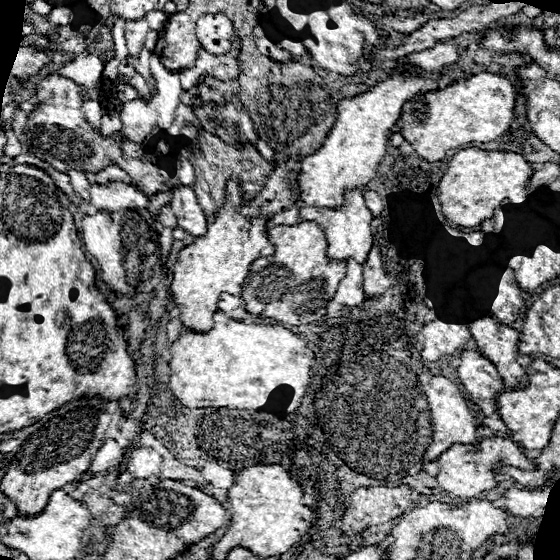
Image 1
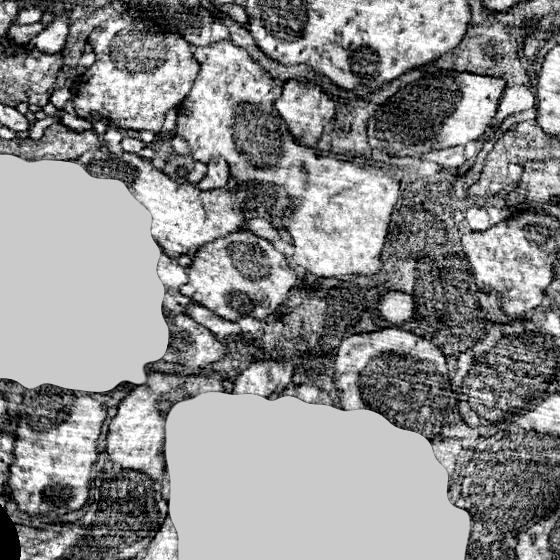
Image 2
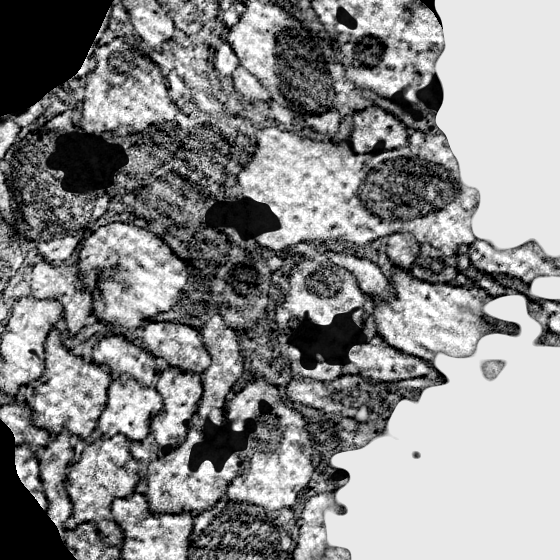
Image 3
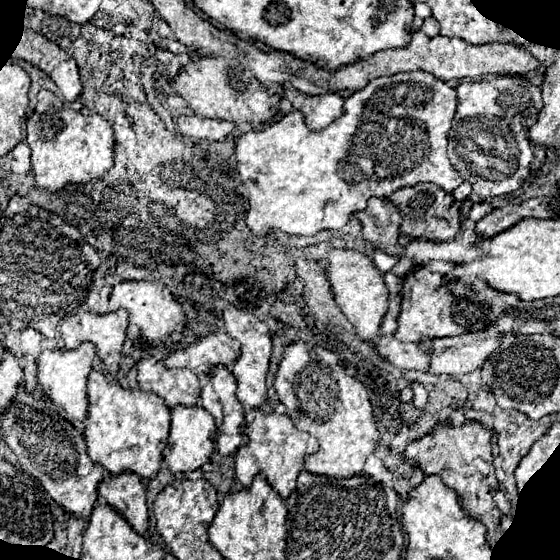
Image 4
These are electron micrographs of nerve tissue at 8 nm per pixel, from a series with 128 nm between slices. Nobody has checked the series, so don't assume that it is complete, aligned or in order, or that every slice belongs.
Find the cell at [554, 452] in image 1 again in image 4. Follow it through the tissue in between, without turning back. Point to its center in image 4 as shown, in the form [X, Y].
[63, 373]

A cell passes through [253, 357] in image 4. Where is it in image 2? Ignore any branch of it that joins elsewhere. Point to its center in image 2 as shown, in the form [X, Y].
[256, 381]

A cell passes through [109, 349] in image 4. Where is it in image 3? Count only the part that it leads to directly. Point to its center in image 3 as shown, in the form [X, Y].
[64, 285]

